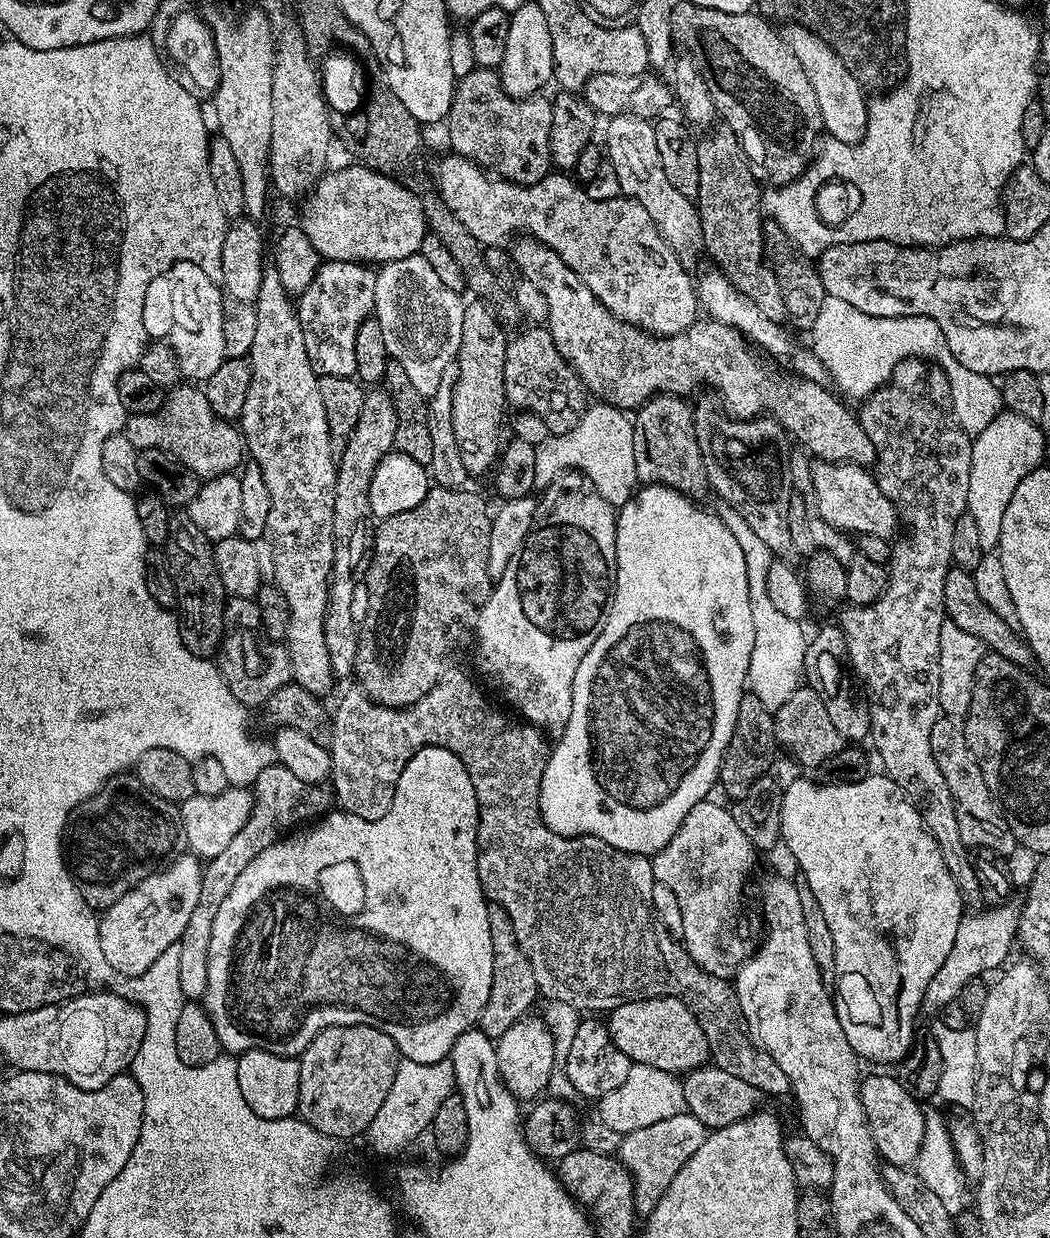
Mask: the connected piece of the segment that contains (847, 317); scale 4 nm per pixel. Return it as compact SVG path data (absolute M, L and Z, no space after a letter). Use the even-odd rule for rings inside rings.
M825 295L822 310L818 310L818 318L814 321L810 336L812 352L822 362L825 373L845 397L853 396L856 402L877 392L903 360L923 358L939 364L945 370L953 368L956 371L950 376L954 420L969 437L974 438L986 430L986 426L990 426L990 422L994 422L996 415L1004 408L1000 384L991 376L974 374L974 370L966 370L966 366L957 364L954 354L950 354L950 346L946 346L946 338L938 322L924 316L903 316L901 320L878 318L862 314L862 310L854 310L854 306L850 306L850 302L842 302L842 298Z

